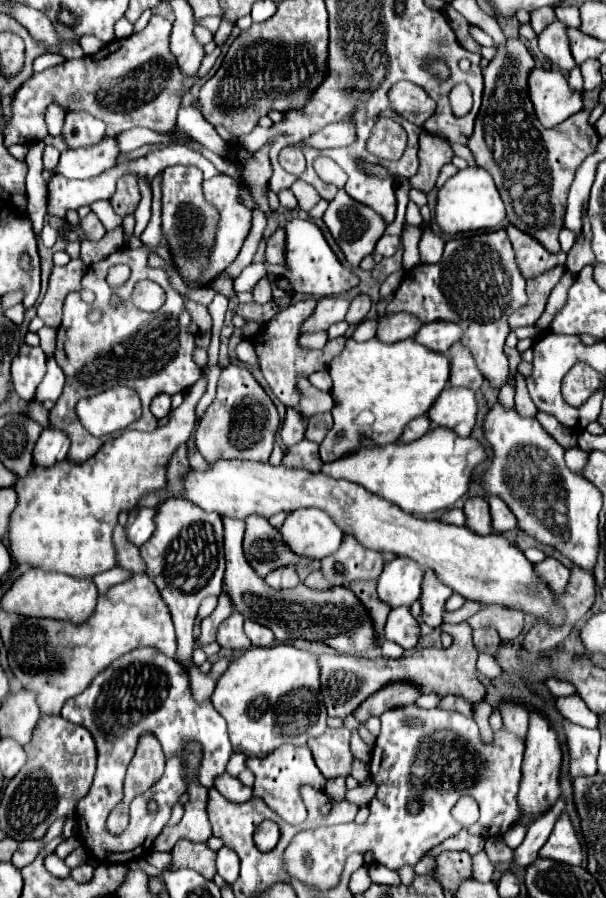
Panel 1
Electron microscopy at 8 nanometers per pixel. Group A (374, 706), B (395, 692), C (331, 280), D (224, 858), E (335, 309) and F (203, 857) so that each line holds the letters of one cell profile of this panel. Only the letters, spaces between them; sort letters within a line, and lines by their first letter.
A B
C
D
E
F

